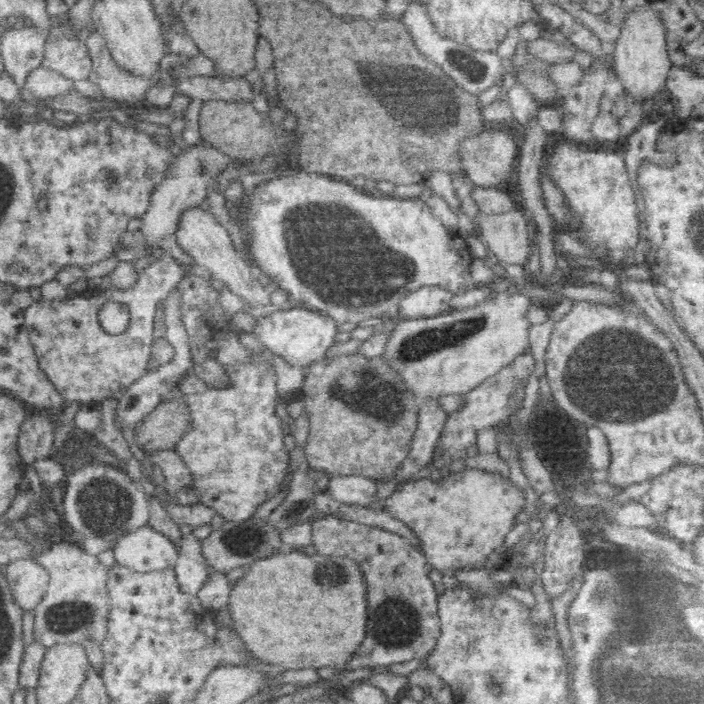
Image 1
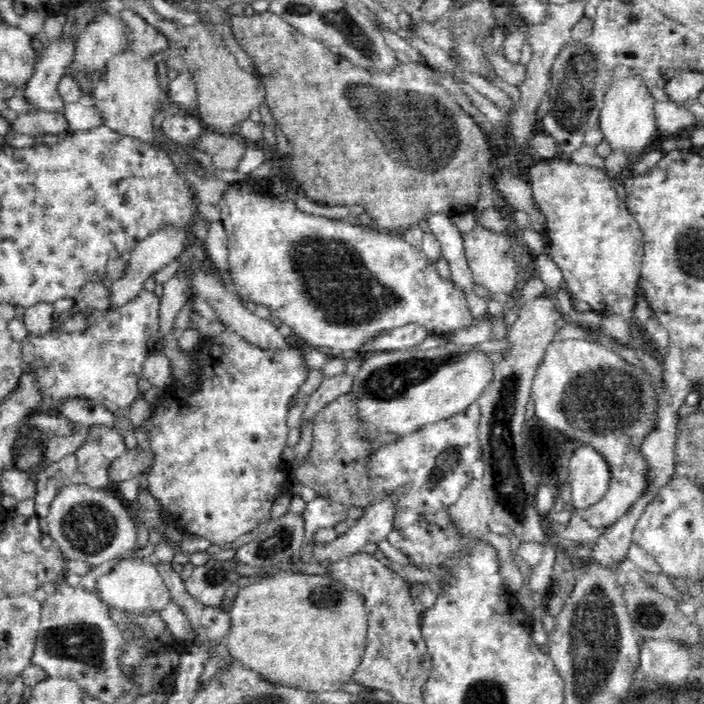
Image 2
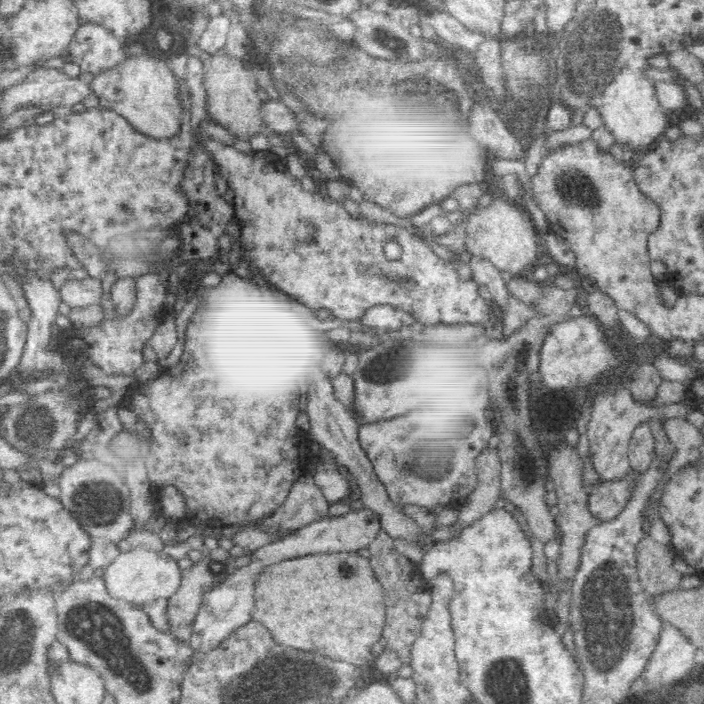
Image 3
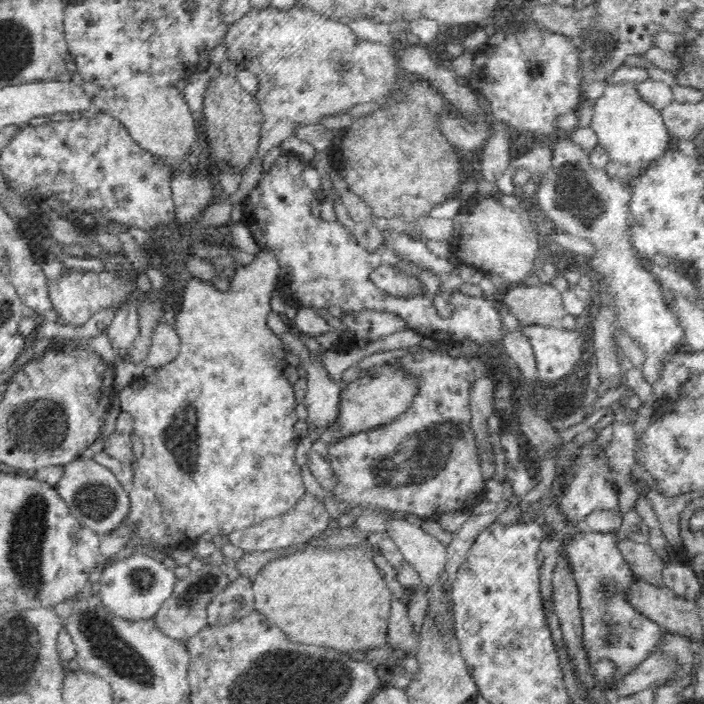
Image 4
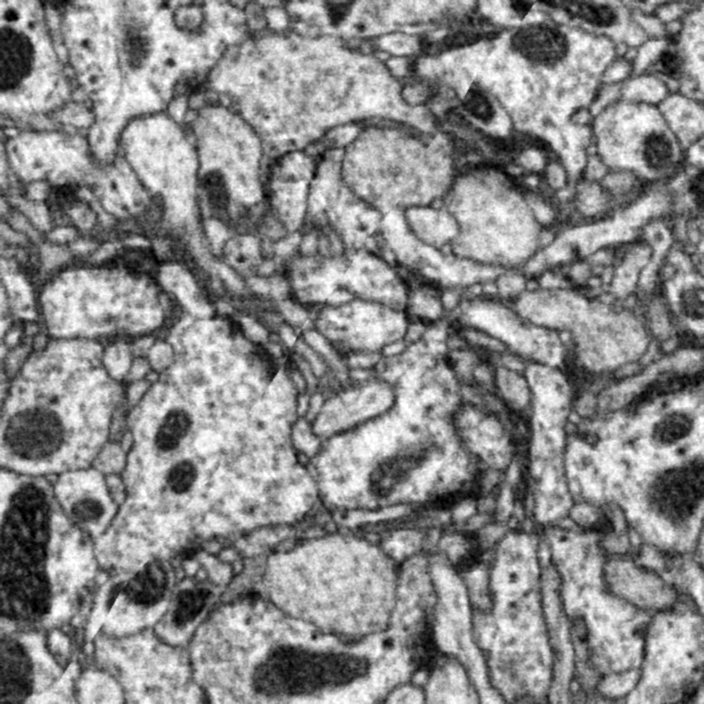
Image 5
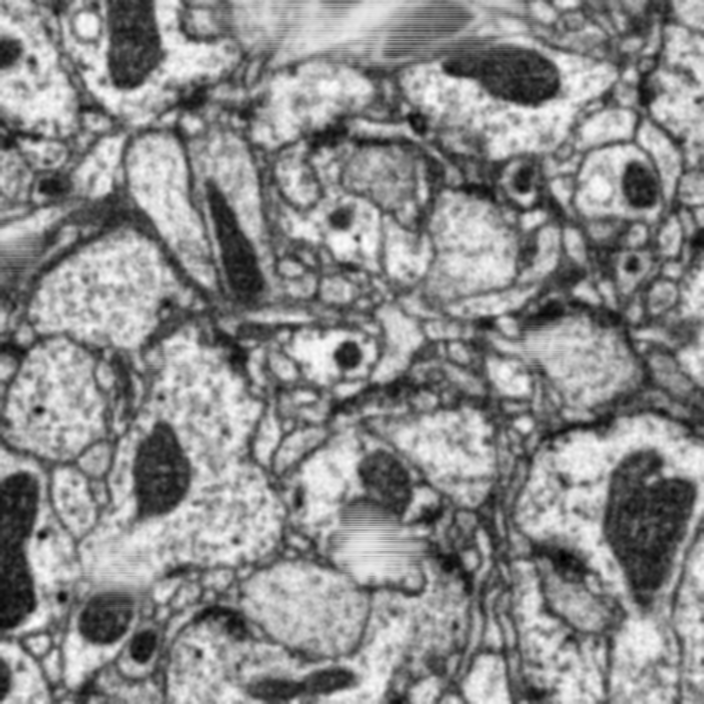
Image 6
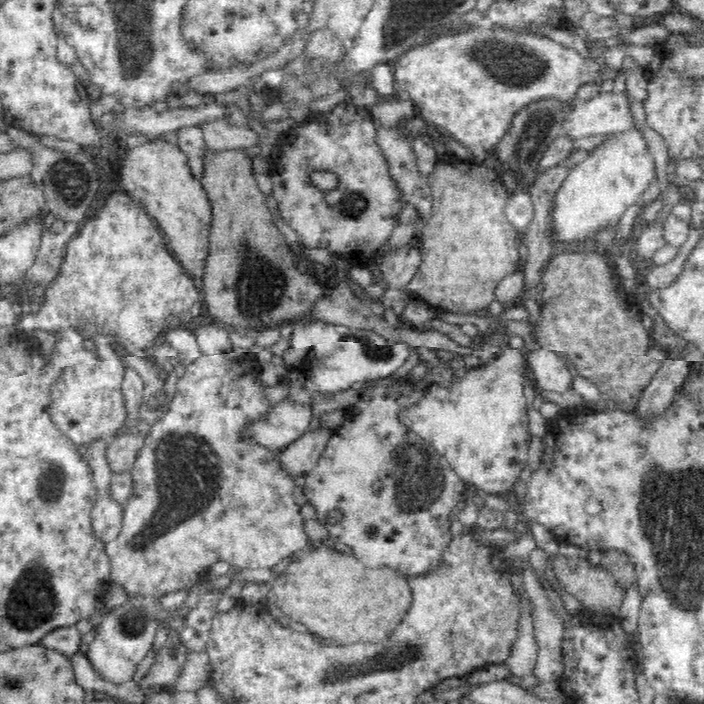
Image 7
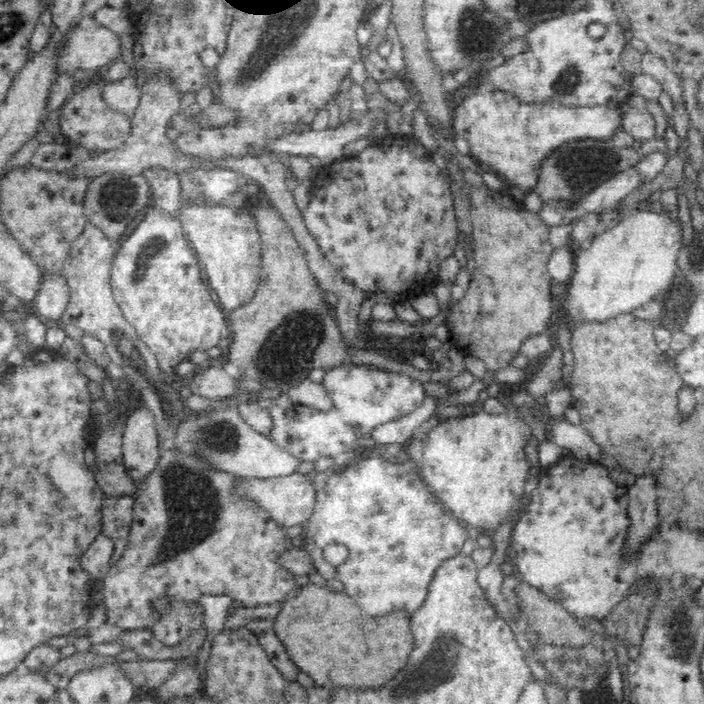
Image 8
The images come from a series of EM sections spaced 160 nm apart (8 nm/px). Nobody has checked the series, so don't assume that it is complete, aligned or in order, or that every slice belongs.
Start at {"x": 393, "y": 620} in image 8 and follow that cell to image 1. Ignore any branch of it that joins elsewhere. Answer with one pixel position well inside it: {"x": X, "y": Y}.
{"x": 294, "y": 611}

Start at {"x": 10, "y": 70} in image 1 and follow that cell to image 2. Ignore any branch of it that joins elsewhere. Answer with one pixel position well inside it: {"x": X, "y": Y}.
{"x": 9, "y": 53}

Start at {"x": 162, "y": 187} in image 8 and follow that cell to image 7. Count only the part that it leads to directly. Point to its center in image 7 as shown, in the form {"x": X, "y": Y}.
{"x": 36, "y": 93}

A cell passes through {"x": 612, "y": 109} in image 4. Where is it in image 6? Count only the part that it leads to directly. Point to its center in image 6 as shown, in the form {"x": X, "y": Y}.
{"x": 619, "y": 182}

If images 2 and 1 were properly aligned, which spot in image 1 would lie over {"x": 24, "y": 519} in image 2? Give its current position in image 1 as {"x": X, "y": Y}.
{"x": 36, "y": 497}

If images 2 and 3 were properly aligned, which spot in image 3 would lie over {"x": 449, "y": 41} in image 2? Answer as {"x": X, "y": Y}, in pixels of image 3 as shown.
{"x": 457, "y": 16}

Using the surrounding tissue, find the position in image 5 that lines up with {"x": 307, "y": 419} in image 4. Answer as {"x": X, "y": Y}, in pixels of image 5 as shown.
{"x": 313, "y": 410}

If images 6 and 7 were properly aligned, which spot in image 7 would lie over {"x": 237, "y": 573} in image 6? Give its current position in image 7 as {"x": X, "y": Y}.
{"x": 270, "y": 562}

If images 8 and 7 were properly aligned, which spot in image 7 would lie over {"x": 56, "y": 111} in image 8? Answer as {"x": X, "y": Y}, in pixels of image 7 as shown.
{"x": 6, "y": 94}

